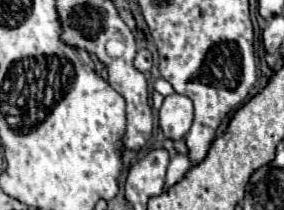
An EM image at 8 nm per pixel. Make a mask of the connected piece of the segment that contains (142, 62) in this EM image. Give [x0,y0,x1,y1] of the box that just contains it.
[134,49,152,73]

